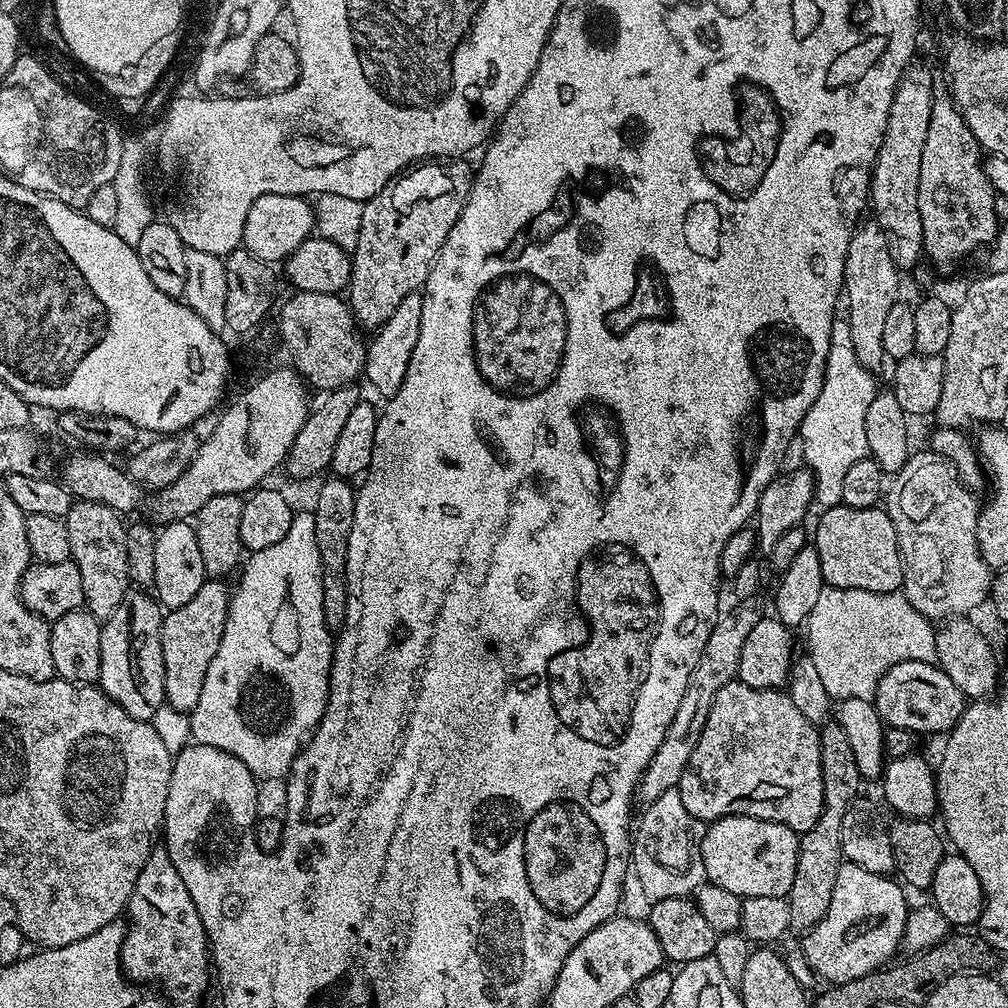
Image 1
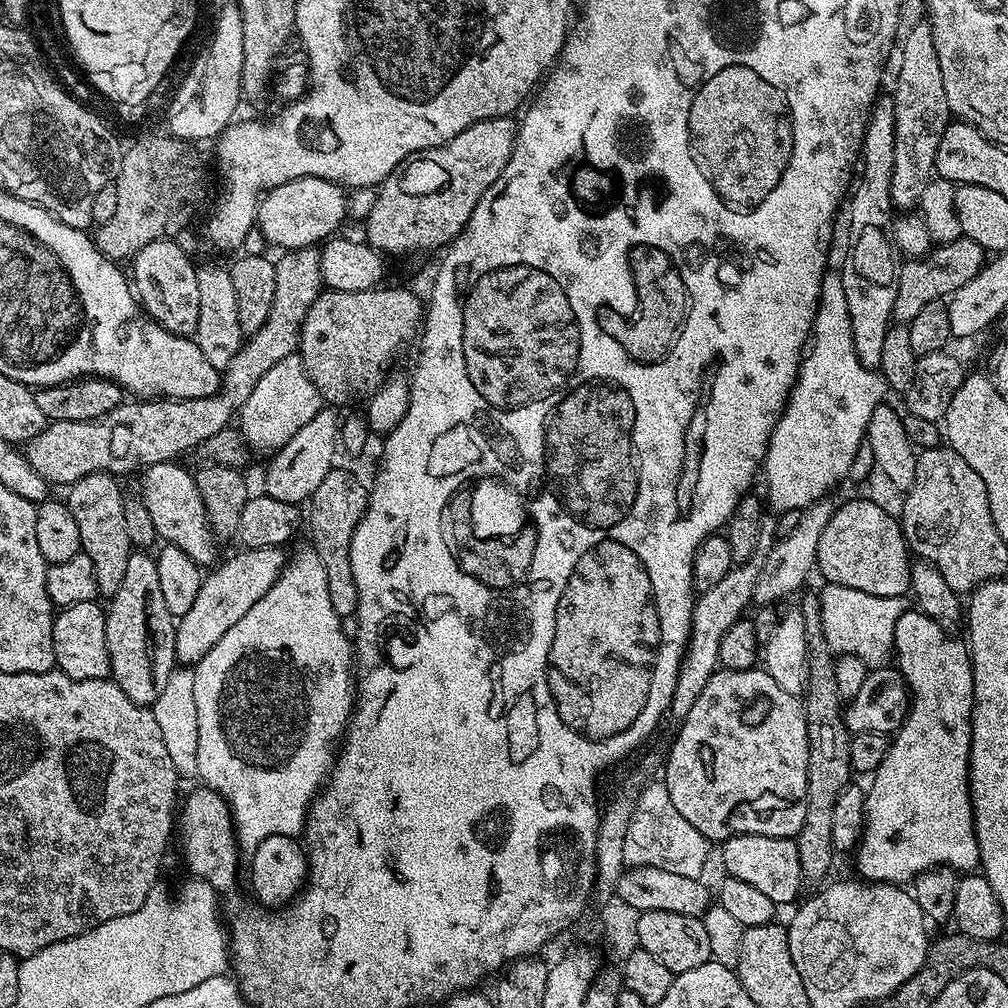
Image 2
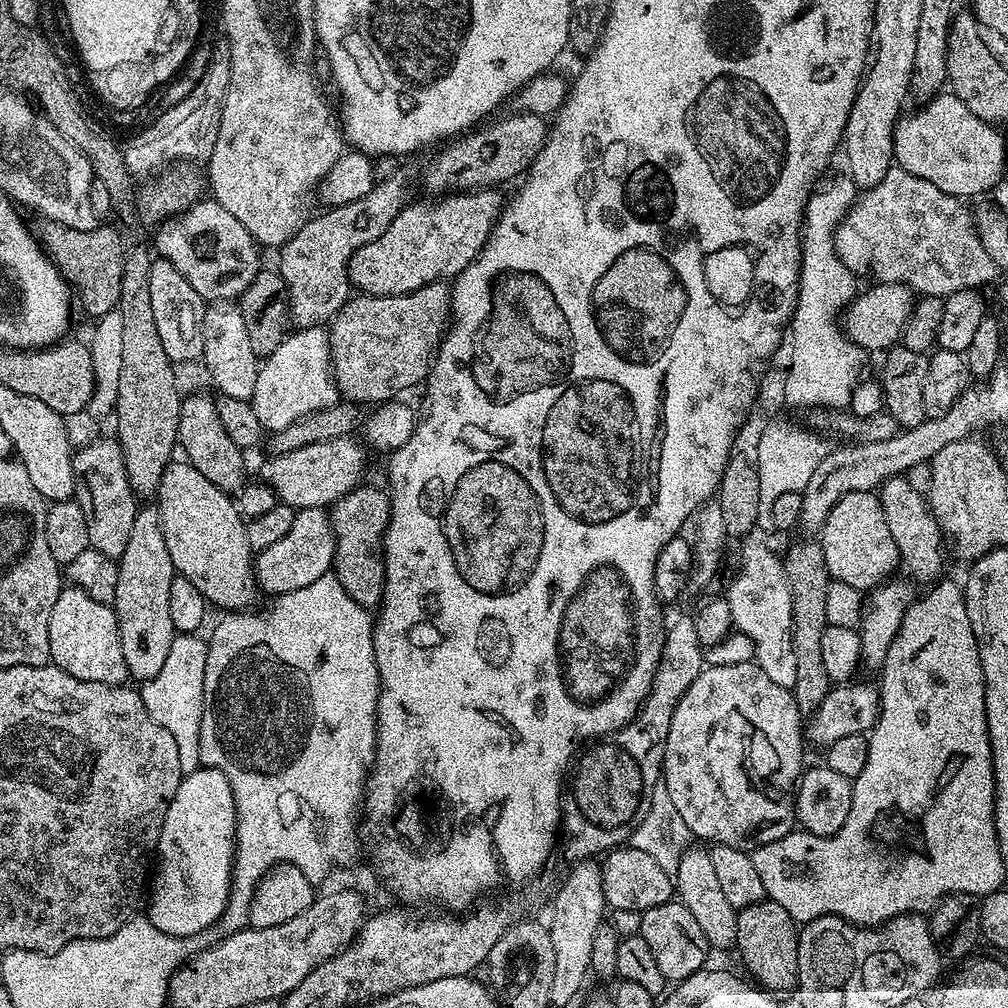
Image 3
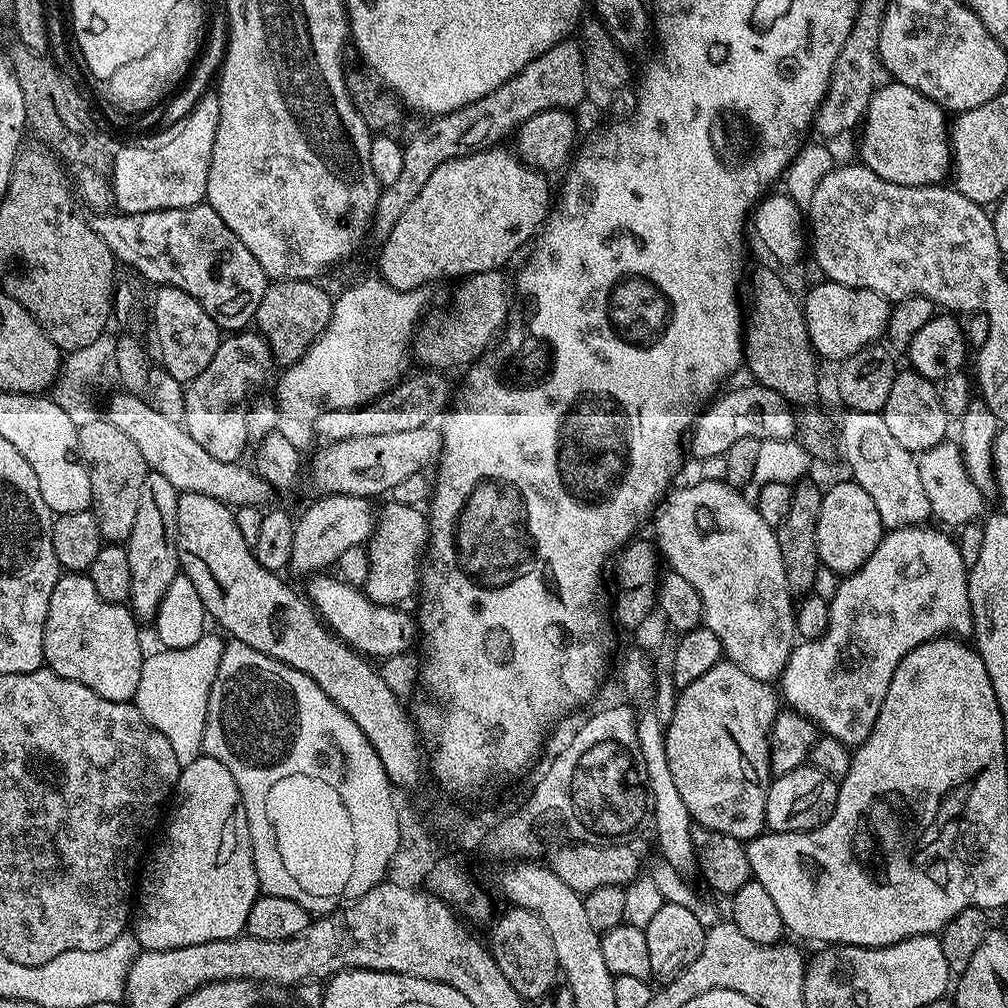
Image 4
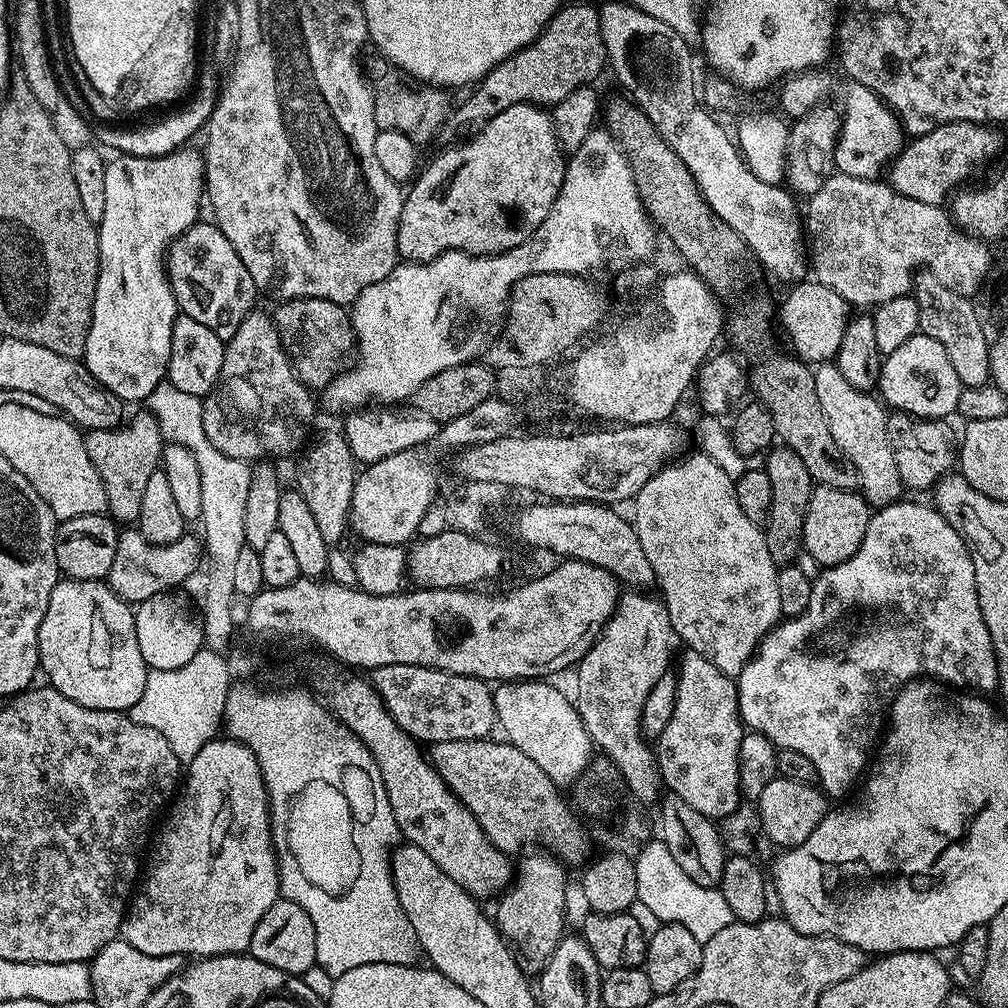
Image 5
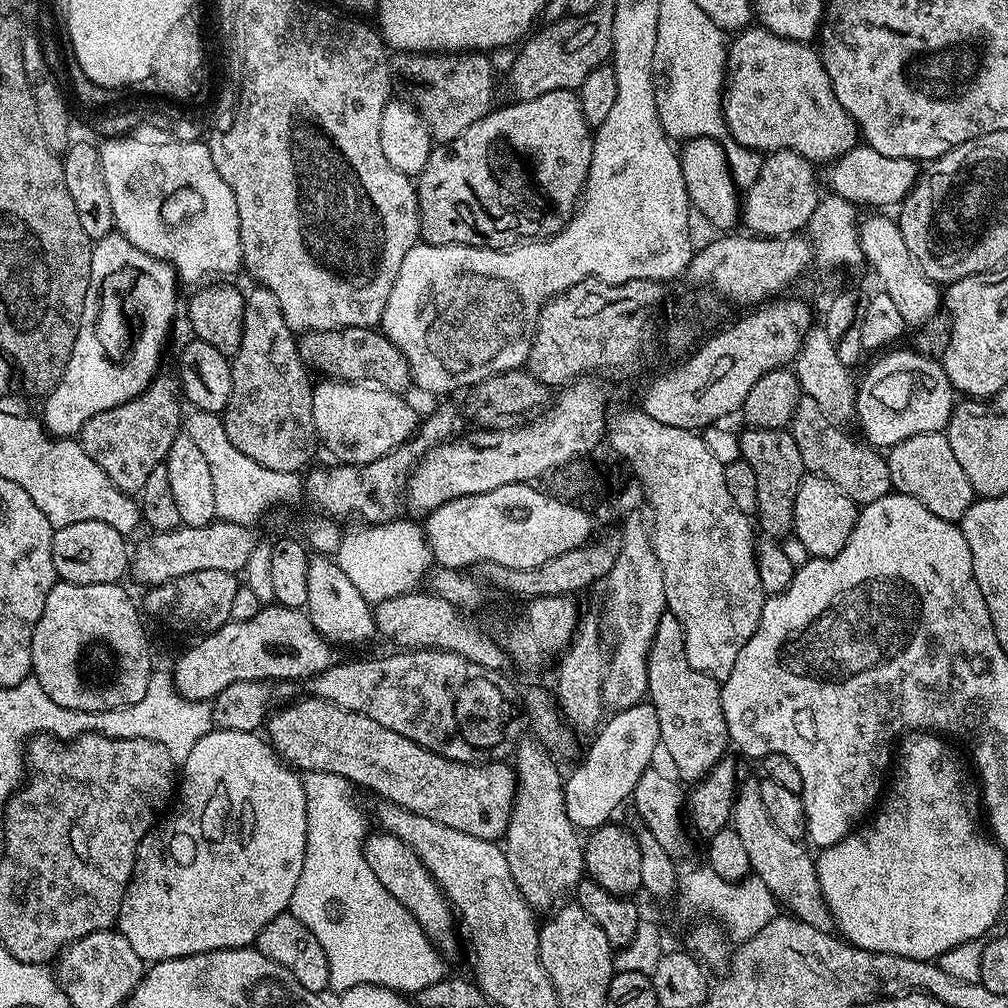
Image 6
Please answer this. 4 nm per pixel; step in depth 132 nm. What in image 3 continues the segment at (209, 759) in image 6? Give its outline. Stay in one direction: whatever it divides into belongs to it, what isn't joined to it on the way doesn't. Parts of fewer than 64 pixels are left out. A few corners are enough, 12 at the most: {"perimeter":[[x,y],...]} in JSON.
{"perimeter":[[201,766],[166,810],[146,896],[162,934],[228,905],[236,803]]}

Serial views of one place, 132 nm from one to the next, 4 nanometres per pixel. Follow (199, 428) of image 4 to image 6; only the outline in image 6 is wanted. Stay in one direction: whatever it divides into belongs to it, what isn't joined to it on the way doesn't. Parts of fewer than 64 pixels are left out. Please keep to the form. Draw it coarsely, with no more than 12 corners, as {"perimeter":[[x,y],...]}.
{"perimeter":[[268,288],[247,289],[222,419],[268,470],[319,443],[299,341]]}

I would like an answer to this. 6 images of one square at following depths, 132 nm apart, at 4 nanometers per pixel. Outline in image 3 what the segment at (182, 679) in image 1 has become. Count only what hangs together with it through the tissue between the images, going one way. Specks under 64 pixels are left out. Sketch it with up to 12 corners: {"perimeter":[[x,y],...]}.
{"perimeter":[[322,508],[297,511],[290,534],[255,553],[256,587],[275,598],[333,571]]}

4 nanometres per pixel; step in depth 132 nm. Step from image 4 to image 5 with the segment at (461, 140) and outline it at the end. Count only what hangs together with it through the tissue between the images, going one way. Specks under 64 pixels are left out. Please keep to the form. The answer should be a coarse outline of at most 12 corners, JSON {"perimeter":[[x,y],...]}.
{"perimeter":[[561,7],[486,73],[451,127],[554,106],[607,64],[599,11]]}

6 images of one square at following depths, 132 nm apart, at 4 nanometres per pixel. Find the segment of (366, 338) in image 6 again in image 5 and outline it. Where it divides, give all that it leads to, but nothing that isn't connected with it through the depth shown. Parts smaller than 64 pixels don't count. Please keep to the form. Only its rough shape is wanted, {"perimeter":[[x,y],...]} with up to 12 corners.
{"perimeter":[[342,304],[275,305],[278,338],[297,377],[322,390],[354,348]]}

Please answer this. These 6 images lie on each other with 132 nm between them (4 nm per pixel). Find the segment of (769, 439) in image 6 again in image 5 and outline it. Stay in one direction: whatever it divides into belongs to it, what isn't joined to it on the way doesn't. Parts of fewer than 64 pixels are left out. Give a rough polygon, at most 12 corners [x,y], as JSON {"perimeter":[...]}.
{"perimeter":[[773,447],[762,467],[774,498],[763,534],[777,566],[802,548],[814,481],[802,458]]}

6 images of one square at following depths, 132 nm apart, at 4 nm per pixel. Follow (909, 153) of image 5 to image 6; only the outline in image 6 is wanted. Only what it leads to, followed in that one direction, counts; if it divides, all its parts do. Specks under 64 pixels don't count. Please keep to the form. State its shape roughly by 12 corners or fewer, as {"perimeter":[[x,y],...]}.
{"perimeter":[[857,146],[823,169],[827,191],[884,210],[916,185],[917,161]]}

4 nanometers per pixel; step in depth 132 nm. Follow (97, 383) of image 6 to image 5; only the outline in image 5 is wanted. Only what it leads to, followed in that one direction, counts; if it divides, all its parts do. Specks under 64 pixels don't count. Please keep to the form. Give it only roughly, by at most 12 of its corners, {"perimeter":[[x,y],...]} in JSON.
{"perimeter":[[204,154],[106,163],[82,363],[118,399],[168,375],[169,244]]}

